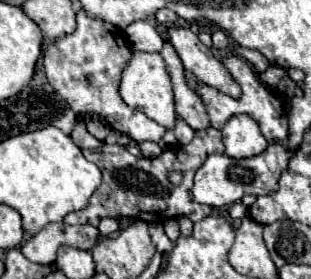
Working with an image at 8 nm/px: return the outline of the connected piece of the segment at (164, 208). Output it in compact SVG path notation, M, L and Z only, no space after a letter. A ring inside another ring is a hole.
M206 128L204 132L196 132L194 140L184 146L184 150L166 150L158 158L138 158L132 154L104 154L104 152L92 152L84 150L84 156L94 162L102 170L102 184L92 194L88 206L78 212L70 212L64 222L66 224L90 224L98 226L102 218L136 218L144 220L148 224L158 224L166 218L176 216L188 216L192 222L198 222L206 218L212 208L196 204L192 200L192 178L194 172L202 166L202 162L210 154L224 154L222 144L222 132L216 128ZM170 170L180 170L184 180L176 186L166 180Z

